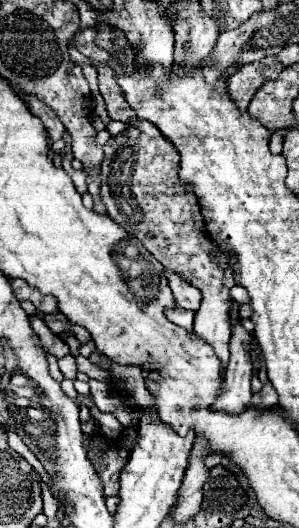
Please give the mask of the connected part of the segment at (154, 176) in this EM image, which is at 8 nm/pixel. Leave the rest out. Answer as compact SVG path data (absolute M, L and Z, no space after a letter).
M138 120L130 124L126 132L112 136L104 144L104 154L100 192L108 216L126 232L136 236L158 262L170 266L202 292L204 298L194 318L194 334L214 348L222 368L226 368L230 362L228 344L232 336L228 318L232 298L228 290L236 282L232 280L230 266L222 270L210 260L214 242L204 228L196 194L186 182L180 182L180 152L158 132L156 126L146 120Z

